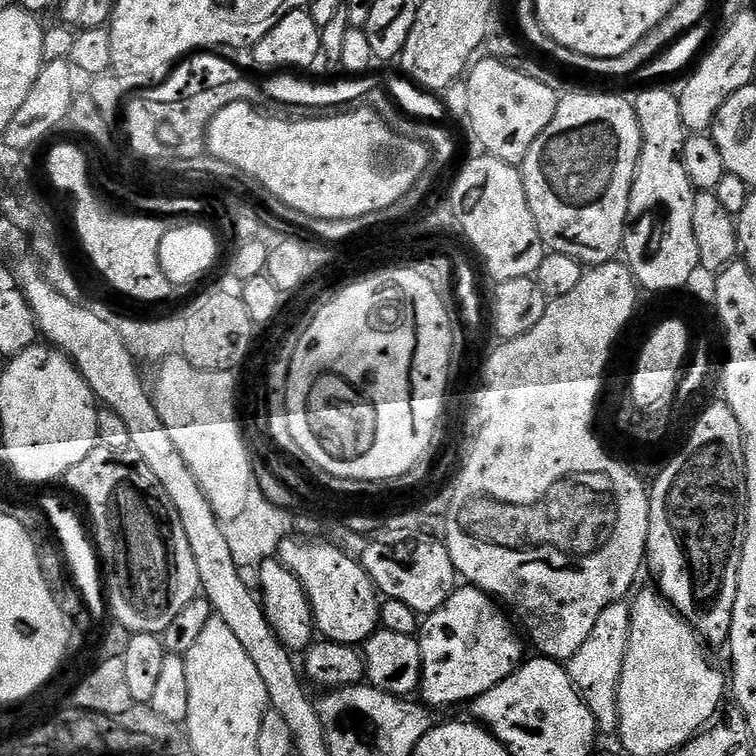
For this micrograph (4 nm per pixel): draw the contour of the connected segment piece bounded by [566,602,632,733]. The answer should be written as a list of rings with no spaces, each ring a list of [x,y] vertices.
[[[628,602],[611,604],[602,610],[594,630],[590,630],[590,638],[582,642],[578,654],[567,661],[566,667],[574,686],[580,696],[590,706],[590,714],[594,714],[597,729],[601,733],[617,727],[616,691],[622,674],[622,662],[626,658],[626,646],[630,638],[630,622],[632,621],[632,605]]]

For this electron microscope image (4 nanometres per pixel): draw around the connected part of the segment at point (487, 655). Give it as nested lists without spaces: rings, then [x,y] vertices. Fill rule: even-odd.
[[[460,586],[441,608],[423,617],[418,628],[422,650],[418,696],[427,707],[439,710],[443,704],[467,705],[520,667],[520,640],[512,629],[513,621],[503,614],[501,605],[487,592]]]

